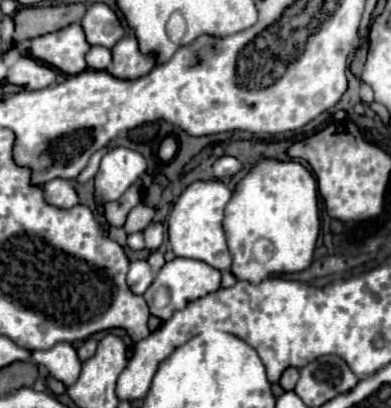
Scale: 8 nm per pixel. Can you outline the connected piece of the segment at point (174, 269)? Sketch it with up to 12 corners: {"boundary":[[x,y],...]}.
{"boundary":[[190,258],[166,262],[144,292],[154,316],[220,288],[220,270]]}

